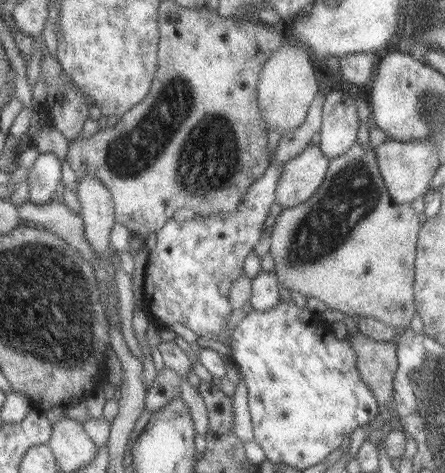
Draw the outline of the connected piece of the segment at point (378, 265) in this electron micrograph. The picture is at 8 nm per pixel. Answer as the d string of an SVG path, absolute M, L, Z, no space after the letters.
M356 142L345 154L331 159L325 178L315 194L293 208L283 209L271 223L272 272L278 284L306 298L316 298L327 309L339 310L345 315L373 317L396 330L410 326L416 312L414 262L422 224L410 203L396 203L390 197L371 146L365 148Z

